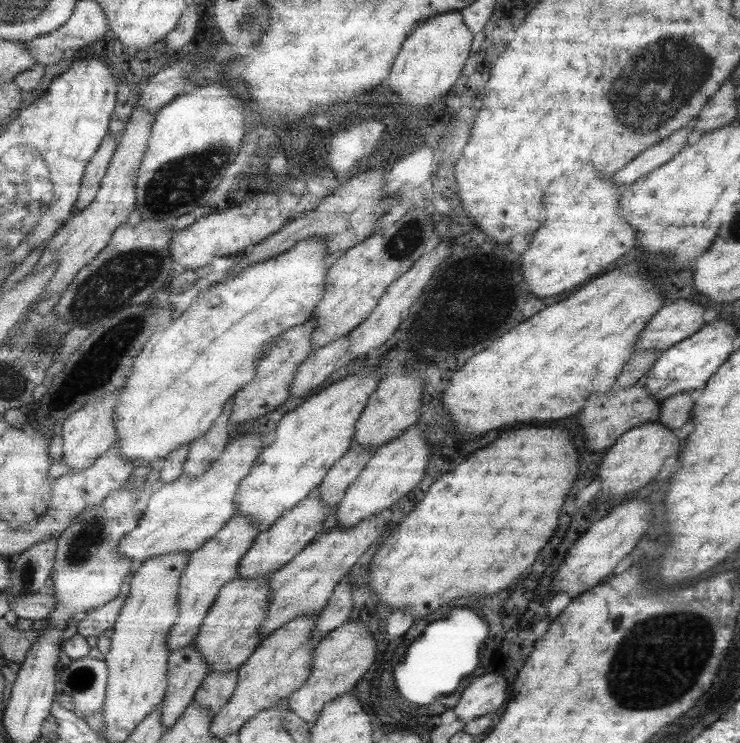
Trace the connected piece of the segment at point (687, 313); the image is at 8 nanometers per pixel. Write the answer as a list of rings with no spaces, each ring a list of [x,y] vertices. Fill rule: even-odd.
[[[684,298],[676,300],[670,308],[664,306],[662,312],[654,315],[650,324],[646,325],[646,330],[642,330],[634,348],[636,351],[658,352],[674,346],[702,328],[700,324],[704,325],[704,312],[707,309],[696,300],[684,302]]]

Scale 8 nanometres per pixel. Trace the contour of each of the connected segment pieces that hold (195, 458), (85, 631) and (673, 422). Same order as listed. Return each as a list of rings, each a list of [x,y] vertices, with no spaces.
[[[230,401],[226,406],[221,417],[213,423],[210,431],[202,434],[196,442],[189,443],[189,455],[184,465],[184,474],[198,478],[209,470],[210,466],[223,456],[228,444],[229,419],[232,411],[233,402]]]
[[[135,566],[130,569],[130,574],[126,577],[126,581],[122,583],[122,592],[118,593],[118,597],[110,601],[108,605],[86,613],[86,618],[81,620],[78,626],[78,632],[82,636],[101,637],[106,630],[113,628],[117,622],[118,614],[121,614],[122,606],[124,606],[124,602],[128,598],[130,582],[132,582],[134,572]]]
[[[697,392],[681,393],[673,395],[662,403],[661,414],[657,422],[660,422],[666,428],[670,428],[678,440],[682,440],[680,428],[690,422],[696,395]]]

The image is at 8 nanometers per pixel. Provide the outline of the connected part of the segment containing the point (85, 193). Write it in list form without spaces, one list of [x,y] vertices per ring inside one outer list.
[[[110,135],[98,151],[97,156],[89,164],[83,181],[81,198],[77,202],[78,213],[84,212],[98,198],[105,178],[108,176],[110,163],[117,152],[118,142],[114,135]]]

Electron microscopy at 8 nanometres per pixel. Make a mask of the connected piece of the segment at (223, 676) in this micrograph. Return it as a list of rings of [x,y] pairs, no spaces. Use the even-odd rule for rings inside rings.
[[[239,669],[230,672],[214,672],[202,682],[201,688],[197,690],[192,704],[200,704],[212,714],[218,714],[223,706],[228,704],[234,694],[237,685]]]

